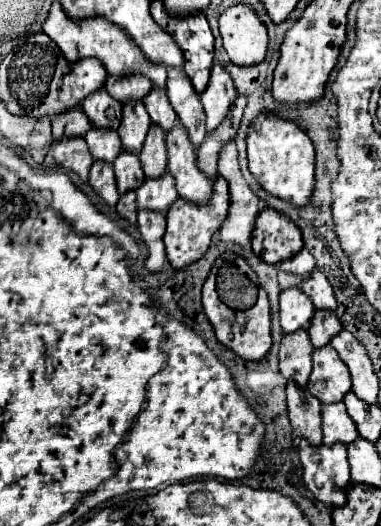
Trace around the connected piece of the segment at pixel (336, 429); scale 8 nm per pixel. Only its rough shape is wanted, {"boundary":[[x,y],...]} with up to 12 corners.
{"boundary":[[343,401],[323,405],[323,445],[355,441]]}

